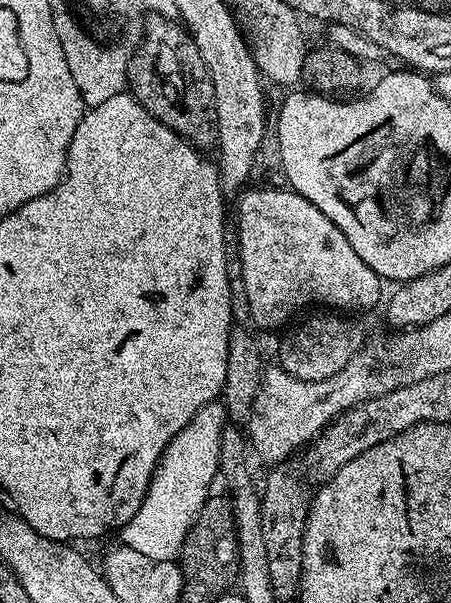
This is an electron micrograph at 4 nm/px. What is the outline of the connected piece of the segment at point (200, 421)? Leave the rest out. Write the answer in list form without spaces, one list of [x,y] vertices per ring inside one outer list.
[[[220,401],[209,402],[167,444],[167,448],[159,456],[155,472],[151,476],[151,484],[143,496],[143,504],[139,504],[139,512],[131,516],[131,520],[119,531],[120,545],[127,548],[135,548],[135,552],[143,552],[143,556],[151,556],[151,560],[174,561],[180,555],[183,548],[183,540],[187,532],[195,524],[195,520],[201,515],[201,509],[205,501],[211,497],[209,490],[213,481],[218,481],[221,461],[219,460],[219,440],[223,436],[227,425],[225,407]]]

